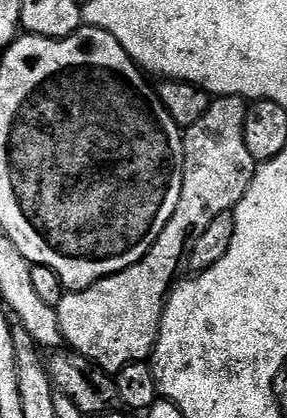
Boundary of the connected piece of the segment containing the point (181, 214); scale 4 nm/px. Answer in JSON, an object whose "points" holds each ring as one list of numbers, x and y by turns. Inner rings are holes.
{"points":[[219,97,210,100,207,111,199,123,184,130,185,158,183,159,183,187,179,191,179,207,175,215,167,219,167,227,159,231,159,239,131,267,119,271,110,277,99,279,80,291,66,292,61,302,55,307,59,319,61,340,72,352,83,355,92,365,98,365,106,373,116,375,120,369,136,361,149,361,153,348,157,345,157,336,161,330,161,316,165,310,166,300,178,280,177,268,182,268,183,258,188,254,193,241,207,231,207,227,219,215,236,210,243,199,247,187,253,178,253,172,259,167,247,151,247,139,243,139,243,123,247,101,244,97]]}

